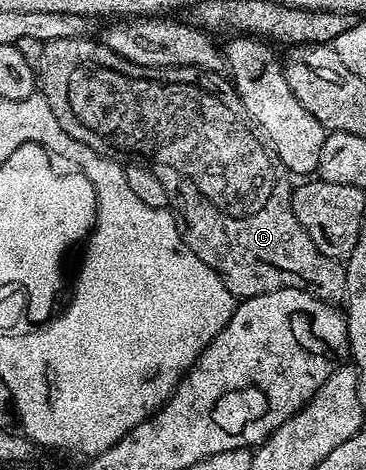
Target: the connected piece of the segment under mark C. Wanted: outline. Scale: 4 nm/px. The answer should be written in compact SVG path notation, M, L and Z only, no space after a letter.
M74 37L73 39L53 39L45 44L45 59L41 59L41 67L37 71L37 81L49 107L53 107L53 115L57 115L57 123L61 123L61 127L65 127L65 131L69 131L69 135L73 135L73 139L85 143L85 147L93 147L93 151L97 151L101 155L116 159L131 157L127 159L134 159L151 169L153 175L157 175L157 179L161 179L161 187L165 187L170 208L177 214L177 224L183 235L183 242L189 247L189 251L193 251L193 255L197 255L197 259L201 259L201 263L213 267L213 271L219 273L219 278L226 283L229 291L237 299L265 295L269 291L278 289L306 289L322 301L342 302L347 292L346 268L336 258L321 255L321 251L317 251L313 239L309 239L309 235L305 235L305 227L301 227L301 223L297 223L297 215L293 215L293 203L291 202L293 174L290 169L285 167L285 163L279 161L277 151L268 143L267 136L260 131L256 121L247 115L235 86L231 84L230 80L226 76L198 69L178 67L146 69L137 63L129 63L129 59L121 59L121 55L109 51L107 46L98 40L95 40L96 42L91 40L87 37Z

